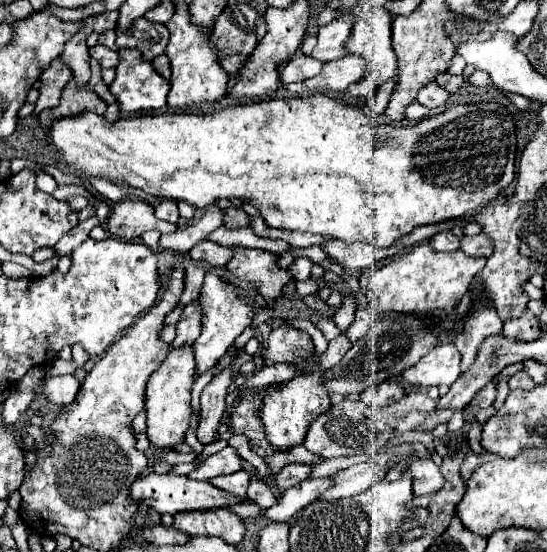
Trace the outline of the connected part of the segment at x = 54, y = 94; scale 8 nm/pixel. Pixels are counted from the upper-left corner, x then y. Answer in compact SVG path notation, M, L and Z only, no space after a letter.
M58 57L56 61L52 61L46 69L42 67L40 71L40 97L36 101L36 111L34 113L40 113L42 109L52 109L58 105L60 101L60 93L64 89L64 85L68 83L68 79L72 77L72 69L64 67L66 63Z

